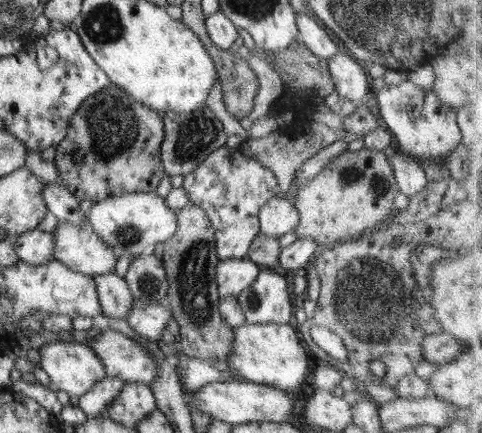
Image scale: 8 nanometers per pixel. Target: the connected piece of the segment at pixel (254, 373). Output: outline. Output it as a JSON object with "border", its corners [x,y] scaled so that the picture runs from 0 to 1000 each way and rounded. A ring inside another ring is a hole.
{"border":[[[519,748],[485,762],[481,818],[473,848],[490,852],[510,880],[610,905],[629,889],[639,864],[639,827],[610,755],[595,748]]]}

